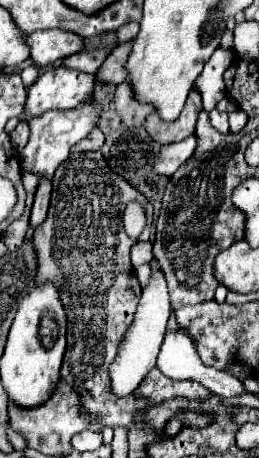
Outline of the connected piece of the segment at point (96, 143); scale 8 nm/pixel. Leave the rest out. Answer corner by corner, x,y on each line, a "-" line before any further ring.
95,126
91,132
89,132
89,138
83,138
81,142
77,142
73,146
75,152
87,152
87,150
99,150
103,146
105,138
103,138
103,132

